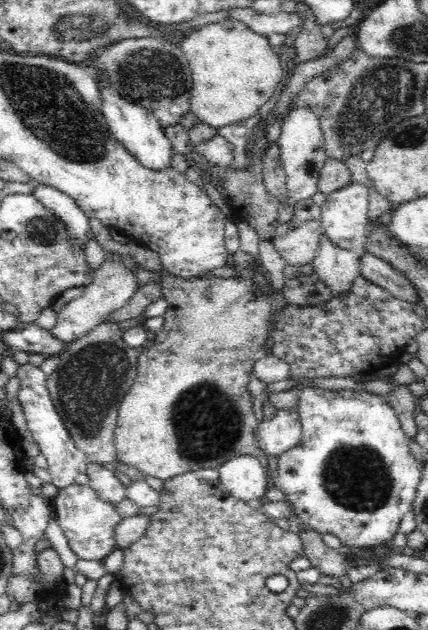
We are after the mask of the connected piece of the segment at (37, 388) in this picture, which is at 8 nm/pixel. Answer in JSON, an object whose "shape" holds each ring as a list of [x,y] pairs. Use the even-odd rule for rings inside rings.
{"shape":[[[24,364],[24,366],[19,366],[16,376],[20,379],[18,401],[22,405],[28,431],[33,435],[33,440],[39,444],[41,453],[46,457],[51,483],[59,489],[66,488],[74,484],[78,474],[86,473],[90,463],[87,454],[76,446],[73,438],[70,437],[71,432],[67,430],[65,422],[58,415],[57,408],[48,392],[46,384],[48,375],[32,364]]]}

